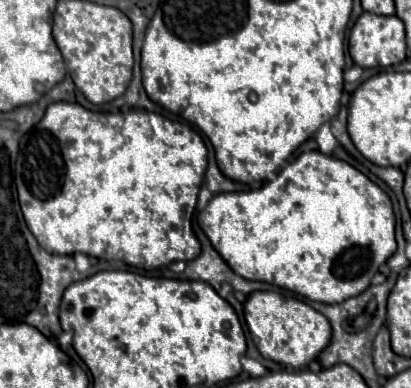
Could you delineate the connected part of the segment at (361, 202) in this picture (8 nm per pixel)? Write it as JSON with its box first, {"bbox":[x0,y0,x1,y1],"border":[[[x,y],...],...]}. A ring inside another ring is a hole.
{"bbox":[198,150,394,304],"border":[[[318,150],[288,162],[262,188],[216,194],[198,214],[198,224],[214,250],[242,278],[276,284],[308,300],[336,304],[364,292],[378,268],[394,254],[394,210],[390,198],[350,164]]]}

